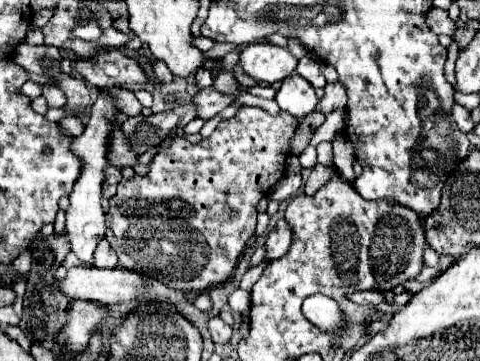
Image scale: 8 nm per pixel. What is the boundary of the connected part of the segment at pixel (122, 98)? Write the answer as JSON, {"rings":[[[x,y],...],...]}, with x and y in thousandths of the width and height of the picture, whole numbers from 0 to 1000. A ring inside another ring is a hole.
{"rings":[[[235,241],[235,247],[206,247],[227,258],[240,274],[240,296],[248,313],[256,313],[260,324],[277,324],[294,313],[294,285],[281,274],[277,252],[265,252],[256,241]]]}

